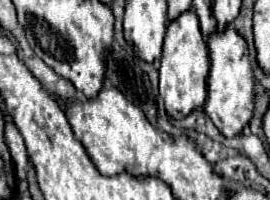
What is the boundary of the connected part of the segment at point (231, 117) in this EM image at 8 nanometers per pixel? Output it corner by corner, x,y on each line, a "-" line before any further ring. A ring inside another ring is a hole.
229,25
225,31
215,31
207,37
209,47
209,77
207,77
207,99
205,99
205,113
215,123
215,127
225,137
235,137
243,131
243,127
251,121
253,115
253,69
247,51
247,41
241,33

